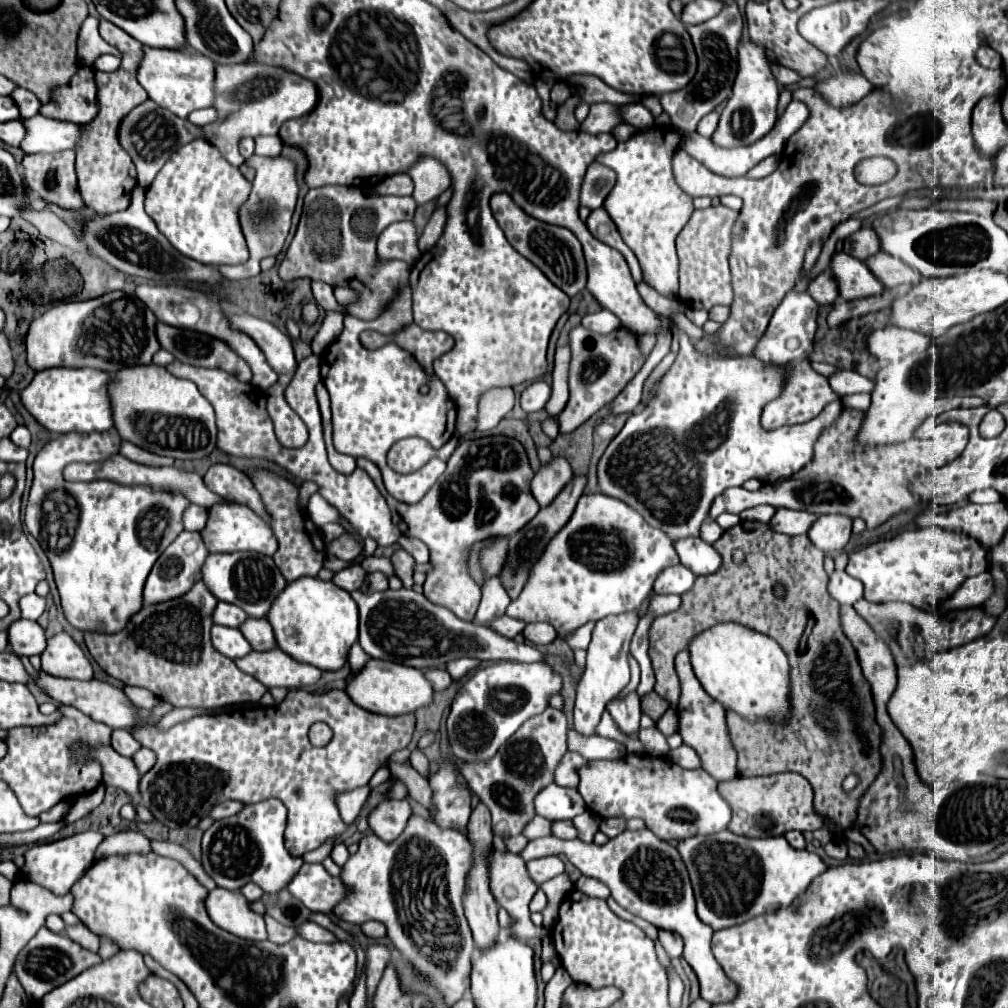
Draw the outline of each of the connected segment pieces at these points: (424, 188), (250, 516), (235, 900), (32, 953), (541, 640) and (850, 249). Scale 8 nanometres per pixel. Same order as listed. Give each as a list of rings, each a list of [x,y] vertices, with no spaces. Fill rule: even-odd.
[[[432,155],[418,157],[418,161],[410,169],[406,169],[406,175],[410,175],[414,181],[416,190],[413,191],[412,197],[418,205],[438,197],[450,187],[448,169],[442,161],[434,159]]]
[[[224,503],[224,505],[214,505],[208,509],[208,523],[200,531],[204,537],[204,543],[208,545],[210,553],[232,553],[232,551],[256,551],[264,555],[274,555],[278,549],[278,541],[268,525],[252,513],[246,505],[240,503]]]
[[[216,887],[214,891],[208,893],[206,911],[220,929],[240,939],[248,941],[268,939],[264,917],[248,907],[248,901],[240,891],[228,891]]]
[[[42,927],[32,941],[26,945],[24,951],[18,953],[16,957],[16,975],[20,977],[20,983],[28,995],[28,999],[32,1003],[40,1003],[44,995],[48,995],[54,987],[64,985],[66,981],[70,981],[72,977],[80,975],[84,969],[98,965],[102,959],[98,953],[92,953],[84,947],[80,947],[78,943],[74,943],[72,939],[68,939],[62,933],[52,933],[48,927]]]
[[[528,623],[524,629],[524,637],[534,645],[548,645],[556,639],[556,629],[548,623]]]
[[[862,227],[862,229],[858,229],[856,233],[852,233],[852,235],[844,241],[844,247],[842,247],[844,253],[848,253],[848,255],[860,259],[860,261],[870,259],[870,257],[876,255],[880,249],[882,249],[880,237],[878,237],[878,233],[876,233],[872,227]]]

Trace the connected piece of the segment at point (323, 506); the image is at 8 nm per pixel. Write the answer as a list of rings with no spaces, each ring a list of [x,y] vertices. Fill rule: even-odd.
[[[314,493],[306,505],[306,513],[308,517],[318,525],[326,525],[326,523],[336,523],[342,525],[342,515],[338,513],[336,507],[332,507],[328,501],[324,501],[318,493]]]

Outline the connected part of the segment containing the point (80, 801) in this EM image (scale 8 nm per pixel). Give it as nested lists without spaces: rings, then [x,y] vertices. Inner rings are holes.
[[[100,785],[98,789],[94,789],[92,793],[88,793],[88,795],[84,795],[84,797],[78,797],[76,803],[72,805],[70,813],[64,817],[64,821],[66,821],[66,823],[72,823],[72,821],[82,819],[82,817],[88,815],[92,809],[96,809],[96,807],[102,803],[102,799],[104,799],[104,785]]]

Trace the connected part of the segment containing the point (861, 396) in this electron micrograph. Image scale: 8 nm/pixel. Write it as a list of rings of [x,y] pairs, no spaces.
[[[858,393],[858,395],[846,395],[842,397],[842,405],[848,409],[858,409],[858,411],[866,411],[870,405],[870,395],[868,393]]]

